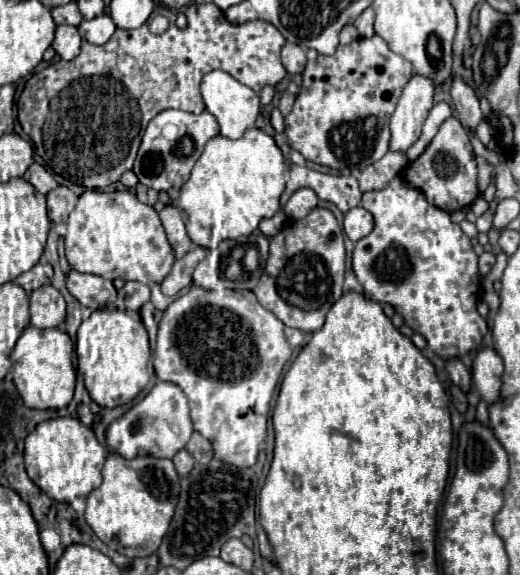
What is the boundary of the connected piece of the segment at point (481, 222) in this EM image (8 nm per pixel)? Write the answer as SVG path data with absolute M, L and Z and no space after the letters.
M495 201L491 203L491 207L489 207L489 211L485 211L479 219L477 219L477 231L479 233L487 233L489 229L491 229L491 217L493 217L493 207L495 207Z

